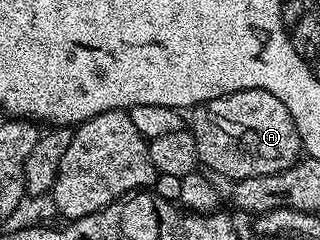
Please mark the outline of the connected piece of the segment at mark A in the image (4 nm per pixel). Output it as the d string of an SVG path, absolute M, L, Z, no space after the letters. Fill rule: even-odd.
M247 89L224 95L218 99L209 99L192 108L187 115L188 130L195 137L197 158L205 163L217 175L226 175L229 181L259 177L267 173L279 173L283 169L293 167L302 158L303 148L291 113L287 113L287 105L279 101L279 97L263 89Z

